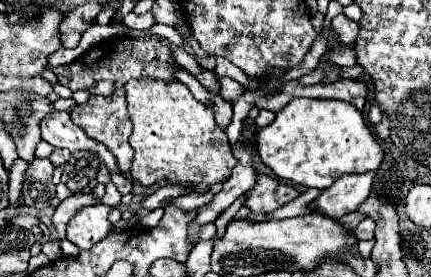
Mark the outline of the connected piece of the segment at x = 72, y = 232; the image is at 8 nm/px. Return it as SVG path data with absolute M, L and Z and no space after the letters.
M104 204L80 208L80 212L76 212L76 216L68 222L66 238L72 244L76 244L80 250L90 250L96 242L106 238L108 232L112 230L112 226L108 222L110 210L112 208L108 208Z

